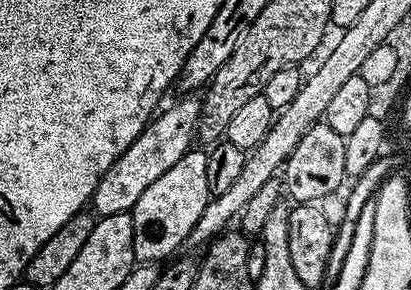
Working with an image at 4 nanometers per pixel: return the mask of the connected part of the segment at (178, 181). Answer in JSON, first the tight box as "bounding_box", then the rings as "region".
{"bounding_box":[131,149,208,263],"region":[[[190,149],[176,162],[138,201],[131,209],[132,224],[134,225],[134,253],[137,260],[146,263],[156,263],[160,259],[167,260],[175,256],[176,250],[184,247],[184,238],[194,229],[198,217],[202,217],[202,209],[206,209],[208,200],[208,182],[206,181],[206,161],[208,151]]]}

